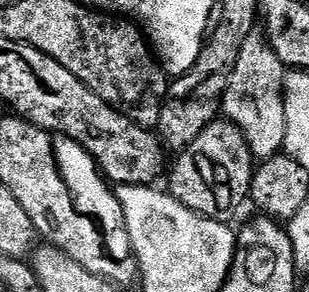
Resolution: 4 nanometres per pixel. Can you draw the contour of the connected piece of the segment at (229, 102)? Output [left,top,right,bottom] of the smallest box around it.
[221,31,286,159]

